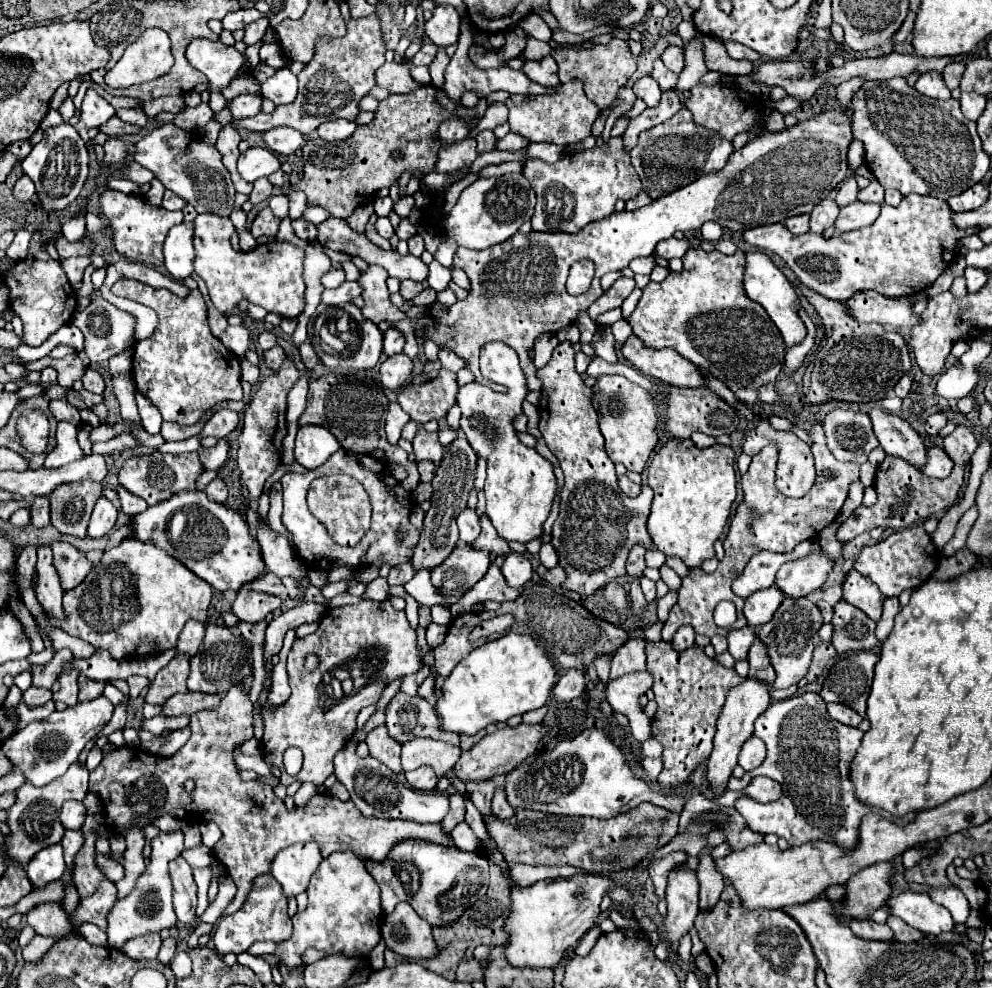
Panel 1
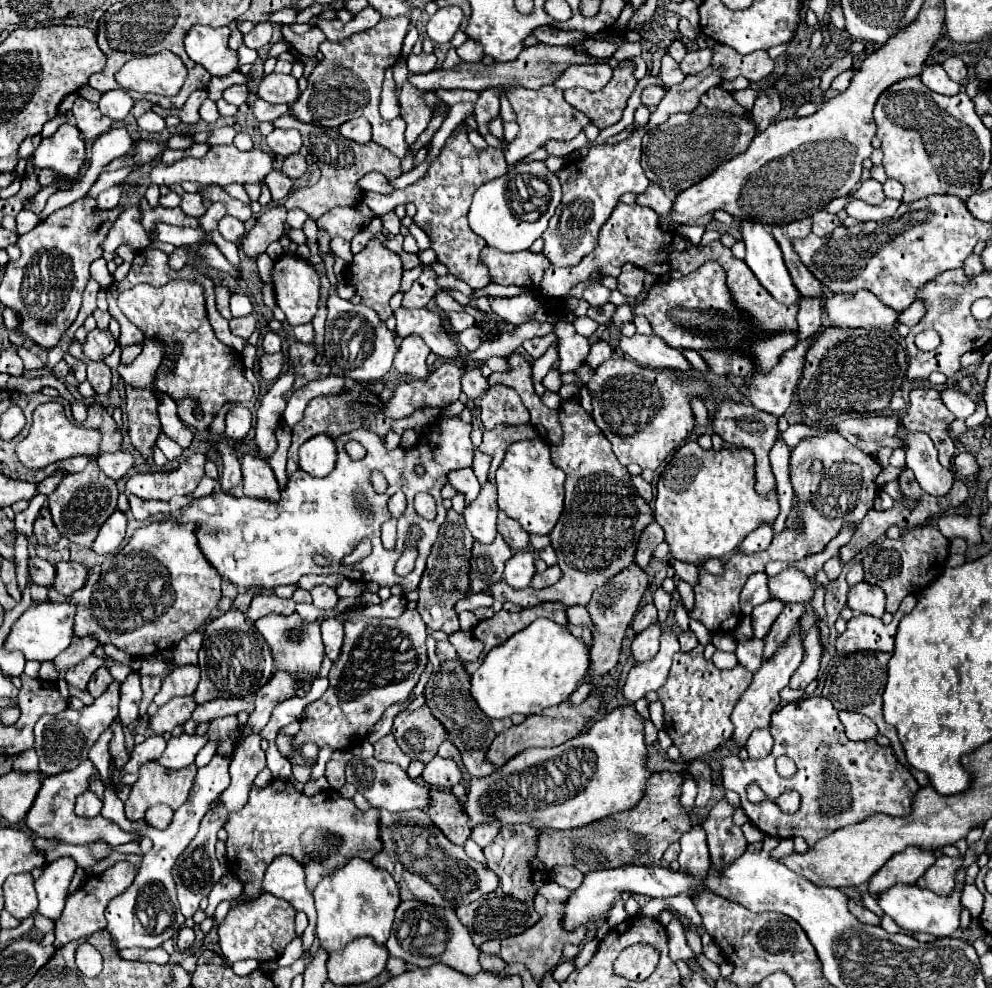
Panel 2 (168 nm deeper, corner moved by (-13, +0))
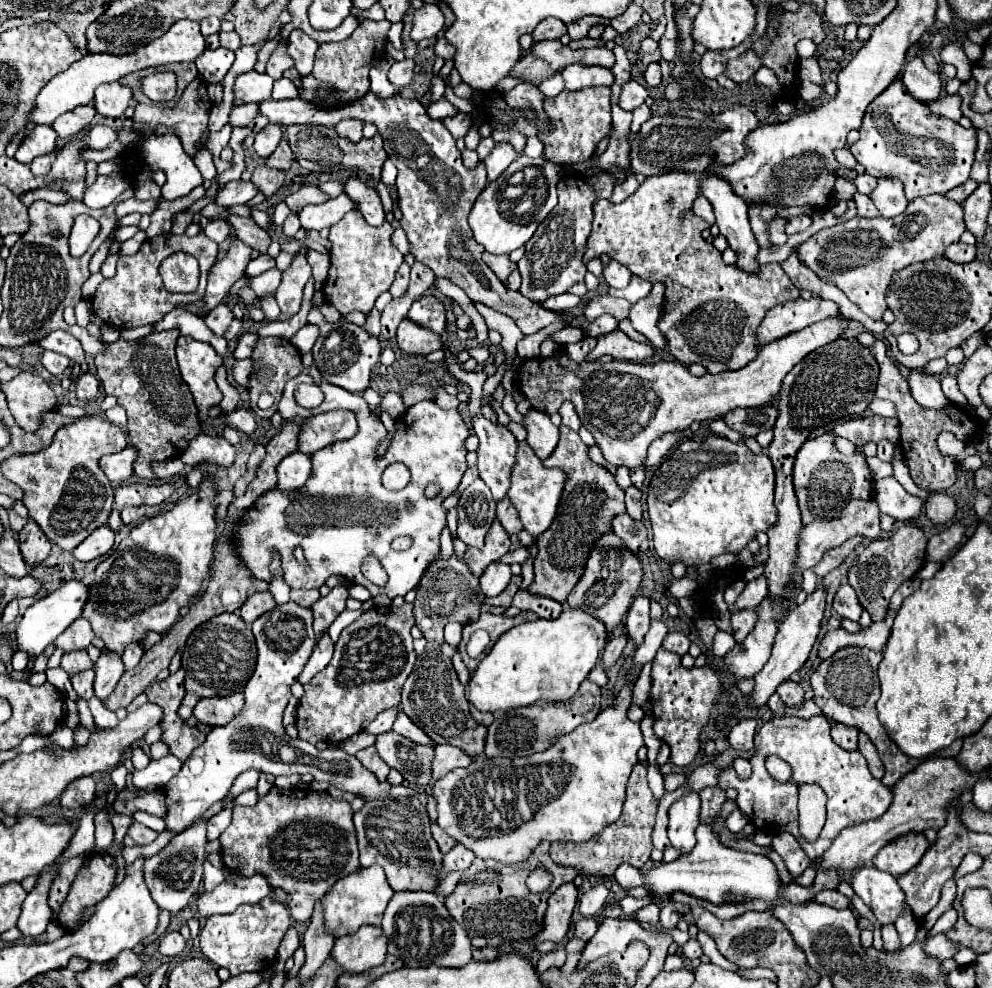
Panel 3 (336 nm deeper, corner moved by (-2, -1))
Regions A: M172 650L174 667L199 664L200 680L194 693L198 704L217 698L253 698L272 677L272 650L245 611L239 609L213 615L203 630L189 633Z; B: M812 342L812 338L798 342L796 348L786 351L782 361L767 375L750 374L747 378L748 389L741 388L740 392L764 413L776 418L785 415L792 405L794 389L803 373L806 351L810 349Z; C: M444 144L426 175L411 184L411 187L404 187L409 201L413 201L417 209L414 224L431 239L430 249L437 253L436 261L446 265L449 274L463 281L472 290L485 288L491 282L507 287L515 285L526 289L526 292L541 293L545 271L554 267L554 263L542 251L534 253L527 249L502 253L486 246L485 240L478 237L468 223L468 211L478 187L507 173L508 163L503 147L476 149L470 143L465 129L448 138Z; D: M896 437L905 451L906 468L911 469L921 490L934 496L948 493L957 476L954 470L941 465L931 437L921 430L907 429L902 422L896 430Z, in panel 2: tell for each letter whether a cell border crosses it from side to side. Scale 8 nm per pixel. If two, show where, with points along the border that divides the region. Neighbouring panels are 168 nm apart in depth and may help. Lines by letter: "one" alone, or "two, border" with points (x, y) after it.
A: two, border (203, 630), (202, 643), (197, 653), (198, 663)
B: one
C: two, border (485, 245), (479, 252), (479, 260), (486, 267), (490, 281)
D: one

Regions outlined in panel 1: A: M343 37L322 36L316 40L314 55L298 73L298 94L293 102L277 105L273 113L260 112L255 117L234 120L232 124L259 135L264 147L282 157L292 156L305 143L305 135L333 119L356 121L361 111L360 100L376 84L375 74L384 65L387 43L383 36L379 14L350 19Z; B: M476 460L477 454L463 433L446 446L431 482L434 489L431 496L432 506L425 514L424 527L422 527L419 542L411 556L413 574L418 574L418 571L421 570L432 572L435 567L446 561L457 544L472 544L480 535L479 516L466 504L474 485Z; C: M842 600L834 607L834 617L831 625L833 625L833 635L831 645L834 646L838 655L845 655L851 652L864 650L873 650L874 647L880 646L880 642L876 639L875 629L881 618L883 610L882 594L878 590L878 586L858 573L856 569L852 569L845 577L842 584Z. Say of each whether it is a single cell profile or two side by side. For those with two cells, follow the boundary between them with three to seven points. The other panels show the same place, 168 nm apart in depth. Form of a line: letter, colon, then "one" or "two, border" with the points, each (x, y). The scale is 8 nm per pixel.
A: two, border (259, 135), (274, 126), (285, 125), (298, 130), (304, 135)
B: two, border (466, 505), (455, 519), (458, 540), (460, 542)
C: two, border (842, 600), (850, 602), (875, 622)

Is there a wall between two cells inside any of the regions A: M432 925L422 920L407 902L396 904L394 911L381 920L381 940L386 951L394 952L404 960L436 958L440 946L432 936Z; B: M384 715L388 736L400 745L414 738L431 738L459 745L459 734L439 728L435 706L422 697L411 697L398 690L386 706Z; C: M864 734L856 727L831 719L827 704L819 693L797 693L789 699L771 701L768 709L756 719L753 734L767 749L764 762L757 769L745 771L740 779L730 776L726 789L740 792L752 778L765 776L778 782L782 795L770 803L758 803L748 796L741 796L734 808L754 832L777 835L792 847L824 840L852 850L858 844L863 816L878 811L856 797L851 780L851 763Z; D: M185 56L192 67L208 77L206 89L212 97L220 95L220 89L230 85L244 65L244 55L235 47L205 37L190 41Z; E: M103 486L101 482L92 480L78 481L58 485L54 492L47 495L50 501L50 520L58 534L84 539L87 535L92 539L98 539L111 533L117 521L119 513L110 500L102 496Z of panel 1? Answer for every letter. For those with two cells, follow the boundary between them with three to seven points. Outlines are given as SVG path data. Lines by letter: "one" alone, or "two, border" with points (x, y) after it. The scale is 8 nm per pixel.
A: one
B: one
C: one
D: one
E: two, border (101, 496), (97, 499), (91, 510), (86, 528), (87, 534)

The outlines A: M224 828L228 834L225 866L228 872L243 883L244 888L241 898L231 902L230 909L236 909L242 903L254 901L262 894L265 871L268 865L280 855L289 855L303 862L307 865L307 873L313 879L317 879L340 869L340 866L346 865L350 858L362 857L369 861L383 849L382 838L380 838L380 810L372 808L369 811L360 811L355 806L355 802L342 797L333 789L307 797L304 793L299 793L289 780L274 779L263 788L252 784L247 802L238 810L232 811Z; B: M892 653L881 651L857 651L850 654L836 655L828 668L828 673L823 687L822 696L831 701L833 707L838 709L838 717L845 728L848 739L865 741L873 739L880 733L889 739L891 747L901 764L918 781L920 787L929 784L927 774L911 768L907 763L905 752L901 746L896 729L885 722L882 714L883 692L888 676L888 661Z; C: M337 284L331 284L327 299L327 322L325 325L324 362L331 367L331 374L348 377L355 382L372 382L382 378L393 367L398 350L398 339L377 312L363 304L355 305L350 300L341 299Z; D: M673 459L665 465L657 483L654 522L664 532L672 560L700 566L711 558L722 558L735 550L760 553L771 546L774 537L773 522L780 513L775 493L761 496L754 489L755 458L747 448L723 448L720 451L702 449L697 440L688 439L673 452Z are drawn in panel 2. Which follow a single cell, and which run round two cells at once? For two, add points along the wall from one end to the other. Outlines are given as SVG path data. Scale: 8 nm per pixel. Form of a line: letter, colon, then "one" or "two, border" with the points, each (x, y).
A: one
B: two, border (838, 710), (865, 714), (874, 723), (879, 732)
C: one
D: two, border (771, 524), (759, 524), (740, 543), (737, 547), (738, 549)

